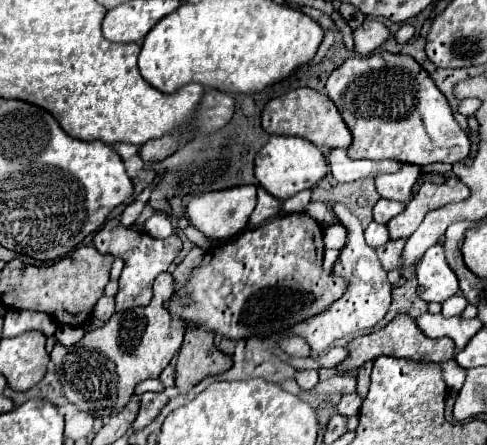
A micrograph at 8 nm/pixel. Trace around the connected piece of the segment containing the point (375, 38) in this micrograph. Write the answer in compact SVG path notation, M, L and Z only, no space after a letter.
M367 16L353 36L355 36L355 50L361 56L369 56L389 38L389 28L381 20Z

